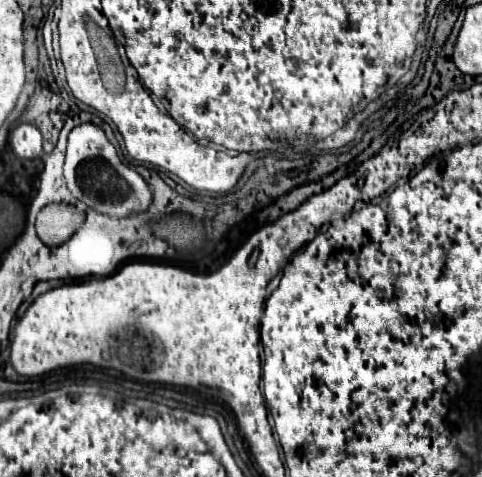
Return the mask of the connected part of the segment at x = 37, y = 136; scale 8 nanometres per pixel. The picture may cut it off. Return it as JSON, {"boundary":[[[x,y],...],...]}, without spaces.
{"boundary":[[[18,124],[10,134],[12,148],[18,158],[36,158],[42,152],[42,134],[34,124]]]}

